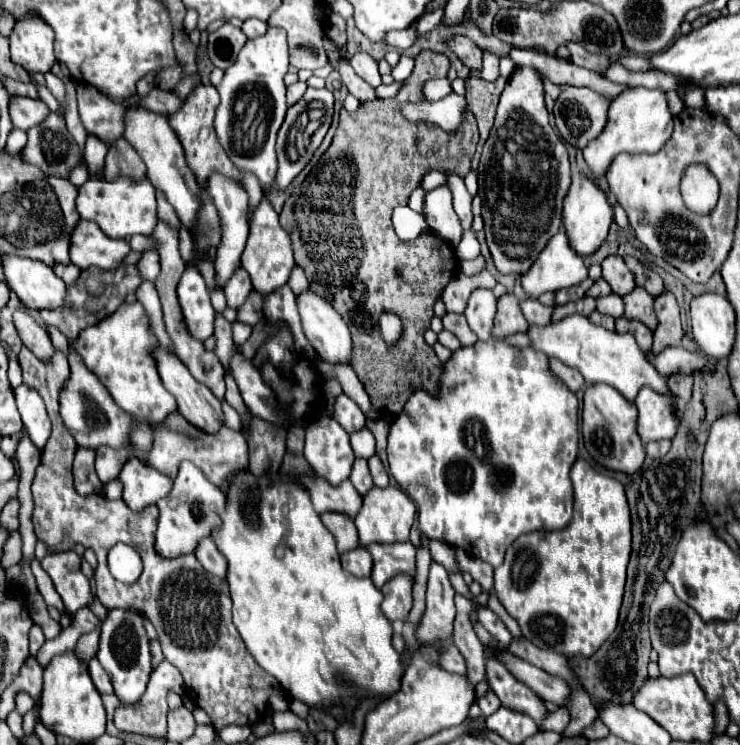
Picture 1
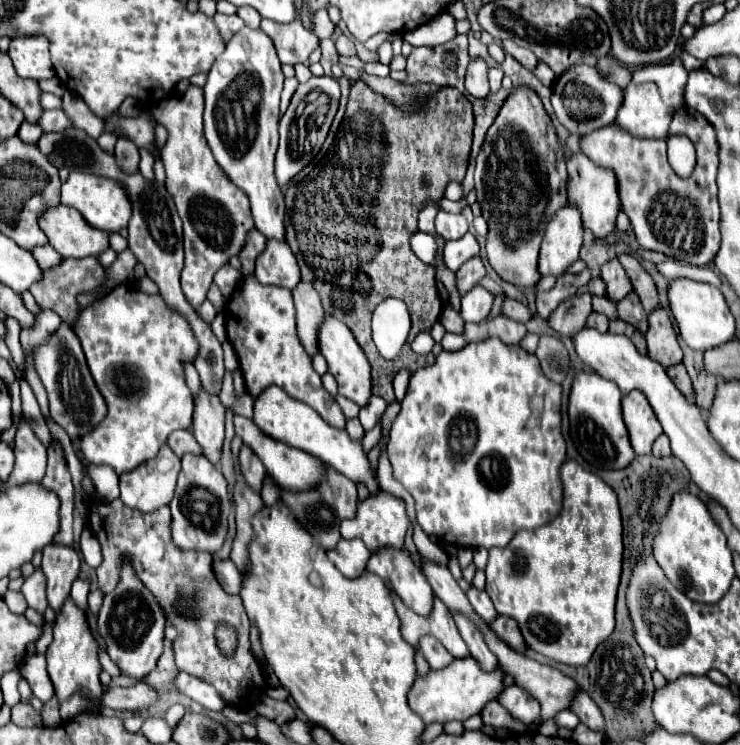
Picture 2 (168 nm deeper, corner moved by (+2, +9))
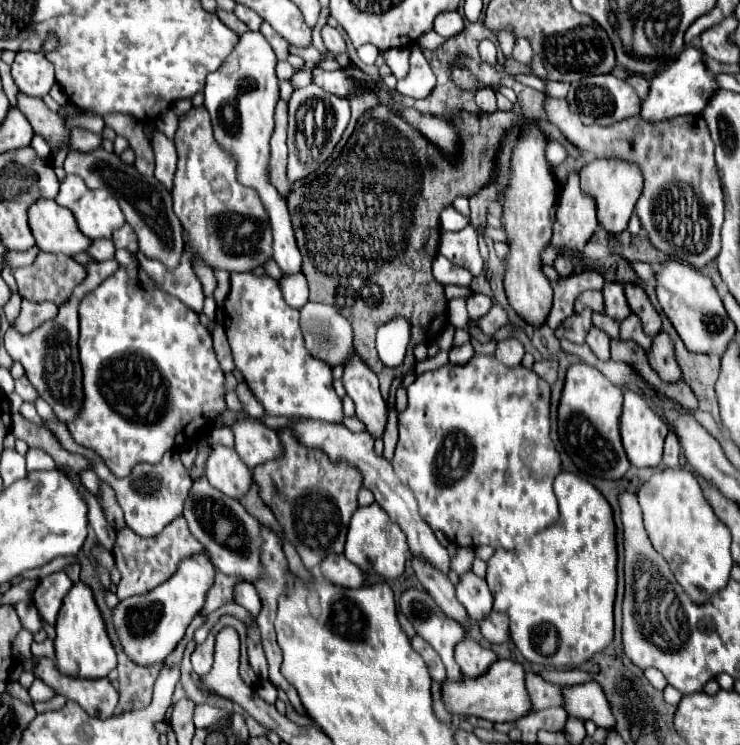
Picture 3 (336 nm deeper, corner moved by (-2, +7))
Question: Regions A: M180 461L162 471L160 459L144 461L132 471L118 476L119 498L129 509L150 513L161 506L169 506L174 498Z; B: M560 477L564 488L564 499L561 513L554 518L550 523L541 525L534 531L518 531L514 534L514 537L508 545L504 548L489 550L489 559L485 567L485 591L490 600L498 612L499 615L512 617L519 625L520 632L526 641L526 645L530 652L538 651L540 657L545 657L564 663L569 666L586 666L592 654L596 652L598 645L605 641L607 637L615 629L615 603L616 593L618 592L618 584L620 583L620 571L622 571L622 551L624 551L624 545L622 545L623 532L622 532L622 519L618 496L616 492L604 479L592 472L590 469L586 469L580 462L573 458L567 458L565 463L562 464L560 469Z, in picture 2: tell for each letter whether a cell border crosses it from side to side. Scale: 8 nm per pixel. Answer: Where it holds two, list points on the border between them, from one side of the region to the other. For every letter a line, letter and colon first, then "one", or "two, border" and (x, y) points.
A: one
B: one

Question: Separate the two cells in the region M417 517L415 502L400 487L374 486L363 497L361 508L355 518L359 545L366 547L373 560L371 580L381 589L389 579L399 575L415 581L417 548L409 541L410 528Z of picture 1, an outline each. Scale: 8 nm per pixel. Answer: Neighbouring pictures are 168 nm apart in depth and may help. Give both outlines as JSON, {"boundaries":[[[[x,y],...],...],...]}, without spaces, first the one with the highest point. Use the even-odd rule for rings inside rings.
{"boundaries":[[[[388,485],[386,488],[374,486],[363,497],[361,508],[355,518],[358,531],[358,543],[363,547],[370,544],[382,543],[383,545],[394,542],[409,541],[410,528],[417,517],[415,502],[403,493],[400,487]]],[[[410,541],[370,544],[366,547],[373,560],[371,580],[381,589],[389,579],[399,575],[415,581],[417,548]]]]}

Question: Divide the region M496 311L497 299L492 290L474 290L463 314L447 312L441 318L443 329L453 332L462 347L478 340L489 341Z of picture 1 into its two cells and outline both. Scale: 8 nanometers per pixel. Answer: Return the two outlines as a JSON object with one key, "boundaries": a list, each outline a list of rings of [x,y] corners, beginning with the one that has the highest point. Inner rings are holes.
{"boundaries":[[[[490,289],[474,290],[463,315],[478,340],[492,339],[491,331],[497,311],[497,299]]],[[[447,312],[447,314],[441,318],[441,321],[443,329],[453,332],[456,338],[459,339],[459,342],[462,343],[462,347],[474,344],[478,341],[478,338],[473,334],[463,314]]]]}

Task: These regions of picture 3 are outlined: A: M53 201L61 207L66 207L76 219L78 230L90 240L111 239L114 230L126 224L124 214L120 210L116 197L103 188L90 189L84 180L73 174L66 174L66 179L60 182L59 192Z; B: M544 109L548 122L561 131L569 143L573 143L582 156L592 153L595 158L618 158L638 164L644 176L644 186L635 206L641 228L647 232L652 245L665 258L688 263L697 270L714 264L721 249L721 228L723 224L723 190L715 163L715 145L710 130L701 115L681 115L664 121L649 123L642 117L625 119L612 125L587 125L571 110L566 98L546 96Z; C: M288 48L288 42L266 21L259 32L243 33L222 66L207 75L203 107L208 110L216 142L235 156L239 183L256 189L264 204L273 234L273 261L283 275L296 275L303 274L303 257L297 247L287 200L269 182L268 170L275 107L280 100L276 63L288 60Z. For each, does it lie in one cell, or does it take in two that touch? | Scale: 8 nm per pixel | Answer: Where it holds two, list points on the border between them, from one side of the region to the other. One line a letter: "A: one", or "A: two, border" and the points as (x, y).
A: one
B: one
C: two, border (258, 32), (270, 45), (278, 60)

